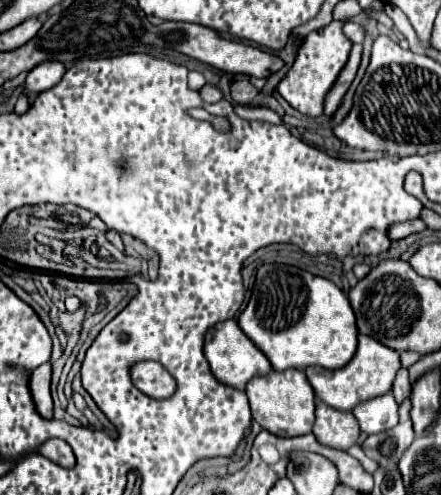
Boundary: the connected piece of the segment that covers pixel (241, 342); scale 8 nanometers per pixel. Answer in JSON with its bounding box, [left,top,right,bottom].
[205,319,271,389]

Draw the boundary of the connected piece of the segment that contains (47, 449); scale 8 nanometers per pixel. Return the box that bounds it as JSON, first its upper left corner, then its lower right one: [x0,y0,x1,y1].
[37,439,75,467]

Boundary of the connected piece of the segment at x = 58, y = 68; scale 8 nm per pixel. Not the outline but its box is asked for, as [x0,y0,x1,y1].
[25,61,65,93]

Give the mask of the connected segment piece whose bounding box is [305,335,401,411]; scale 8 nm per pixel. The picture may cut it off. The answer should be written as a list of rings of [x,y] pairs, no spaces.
[[[359,335],[357,351],[345,367],[335,369],[335,371],[329,371],[325,367],[309,367],[309,369],[305,369],[305,375],[311,383],[317,399],[325,401],[327,405],[331,405],[339,411],[353,411],[353,407],[357,407],[359,403],[389,393],[395,373],[399,369],[401,369],[401,363],[399,363],[397,351],[381,345],[379,341],[375,341],[369,335]]]

